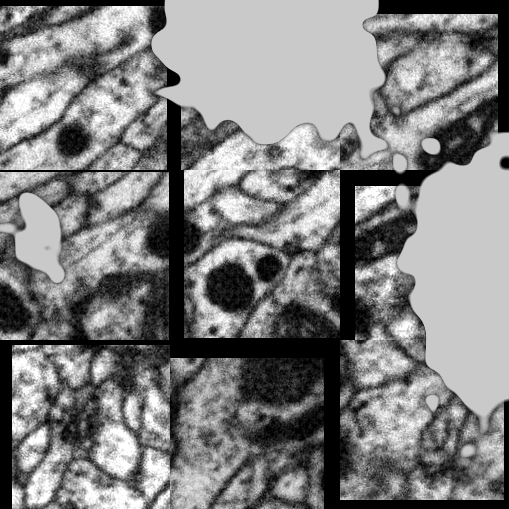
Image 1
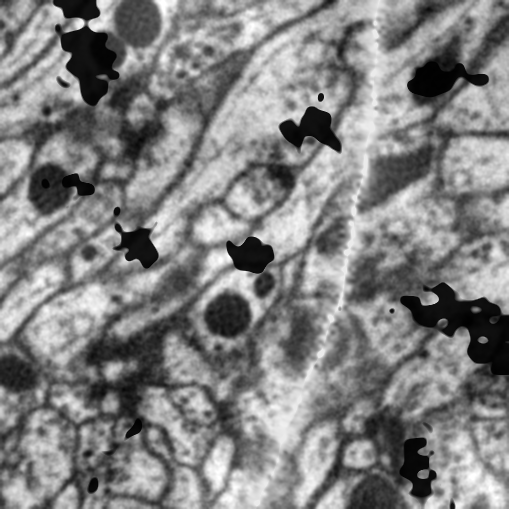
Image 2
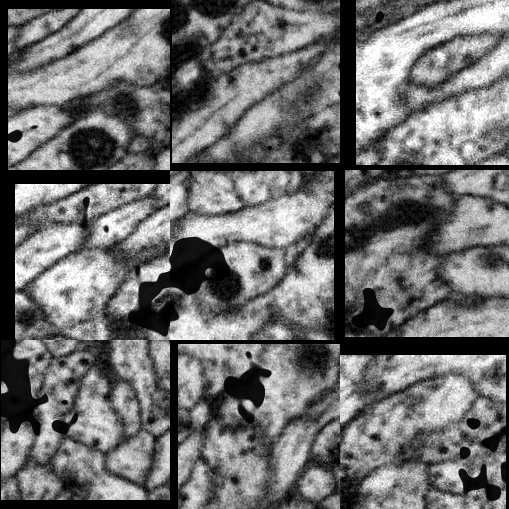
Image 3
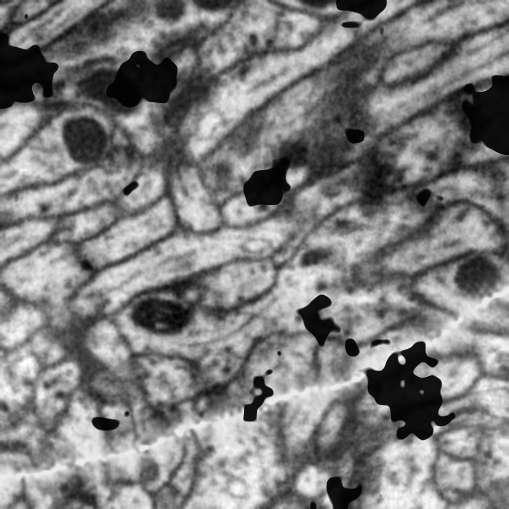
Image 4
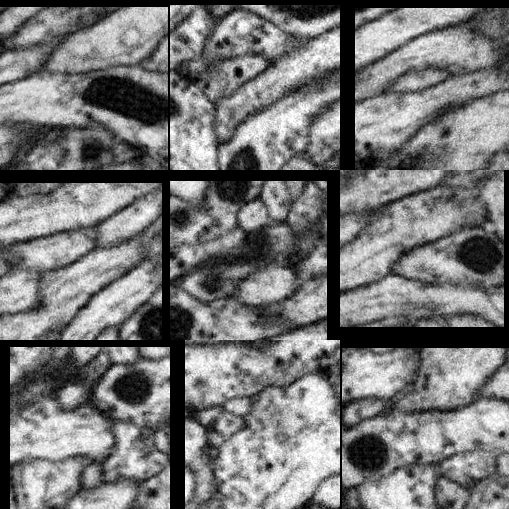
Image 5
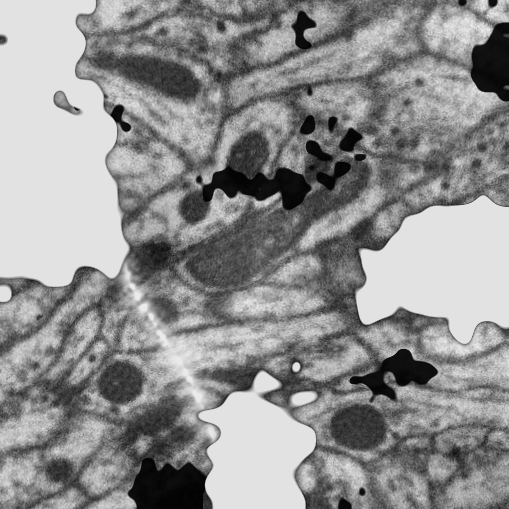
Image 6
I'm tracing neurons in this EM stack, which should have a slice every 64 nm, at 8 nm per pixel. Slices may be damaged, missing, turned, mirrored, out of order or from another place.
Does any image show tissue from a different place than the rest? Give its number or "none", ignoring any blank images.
none

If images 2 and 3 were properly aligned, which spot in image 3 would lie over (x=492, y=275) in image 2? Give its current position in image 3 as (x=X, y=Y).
(x=479, y=326)

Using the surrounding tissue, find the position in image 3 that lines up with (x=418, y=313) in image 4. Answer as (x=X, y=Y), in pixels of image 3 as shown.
(x=436, y=298)

